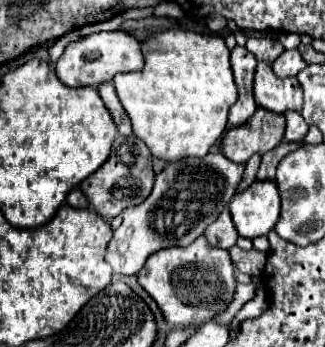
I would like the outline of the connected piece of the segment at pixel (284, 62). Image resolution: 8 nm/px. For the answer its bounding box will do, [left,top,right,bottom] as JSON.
[272,49,306,77]

